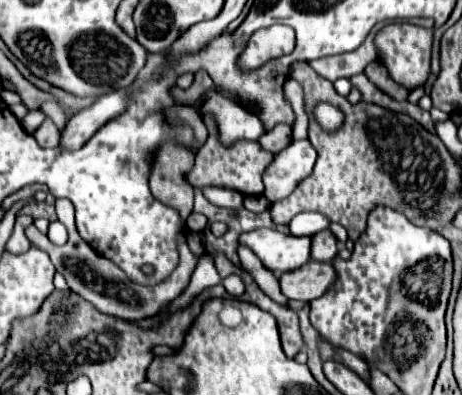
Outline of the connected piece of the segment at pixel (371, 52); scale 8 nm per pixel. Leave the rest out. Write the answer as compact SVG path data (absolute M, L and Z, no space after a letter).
M384 24L376 25L359 49L343 55L315 59L309 65L325 79L341 79L341 77L353 77L361 73L371 61L377 61L379 57L379 51L375 47L375 35L383 26Z

